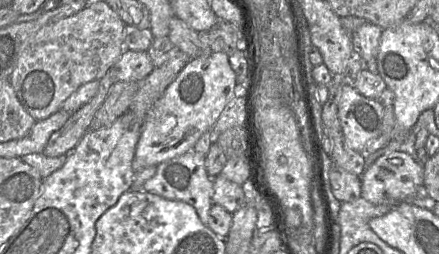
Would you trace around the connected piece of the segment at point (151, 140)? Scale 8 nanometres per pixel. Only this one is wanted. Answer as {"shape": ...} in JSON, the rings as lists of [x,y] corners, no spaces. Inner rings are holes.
{"shape":[[[212,52],[209,55],[192,58],[149,109],[135,149],[133,172],[146,166],[157,166],[193,150],[198,139],[212,129],[223,110],[235,98],[235,86],[236,74],[231,68],[227,54]]]}

